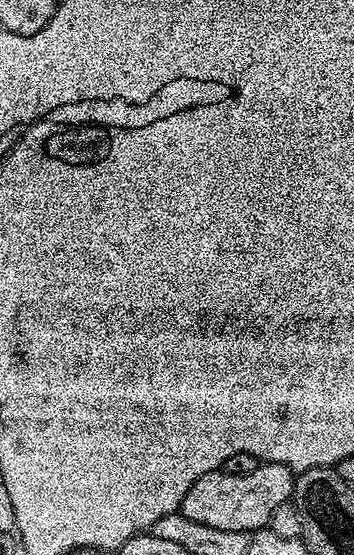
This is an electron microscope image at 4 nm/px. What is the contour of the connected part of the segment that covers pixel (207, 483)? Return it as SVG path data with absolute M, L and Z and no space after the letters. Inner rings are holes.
M266 462L259 464L255 472L247 476L231 476L222 468L212 470L207 476L199 476L187 496L183 496L180 513L195 524L207 524L207 528L219 528L223 532L247 532L268 527L271 512L279 504L290 501L295 494L295 474L283 464Z

